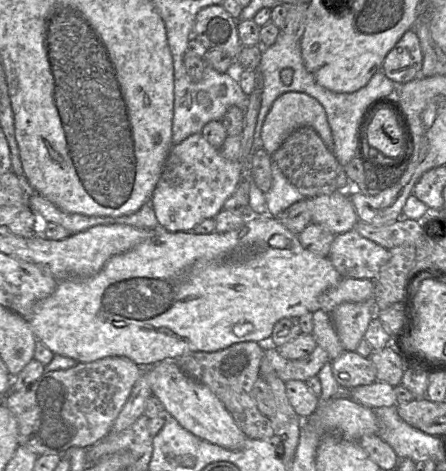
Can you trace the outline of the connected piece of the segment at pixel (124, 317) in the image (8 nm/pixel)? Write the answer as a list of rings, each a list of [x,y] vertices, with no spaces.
[[[248,216],[245,223],[236,230],[197,234],[193,231],[168,232],[162,229],[153,236],[136,245],[127,252],[111,257],[102,269],[87,278],[69,278],[58,281],[54,292],[36,305],[29,319],[29,324],[37,338],[54,354],[66,356],[79,363],[92,362],[108,356],[126,357],[141,368],[148,368],[163,360],[175,360],[180,356],[195,351],[215,352],[244,341],[265,342],[270,344],[274,325],[282,318],[301,317],[314,312],[318,307],[318,299],[326,290],[338,285],[342,276],[334,268],[328,257],[319,256],[305,249],[298,235],[288,230],[278,218],[266,216]]]

